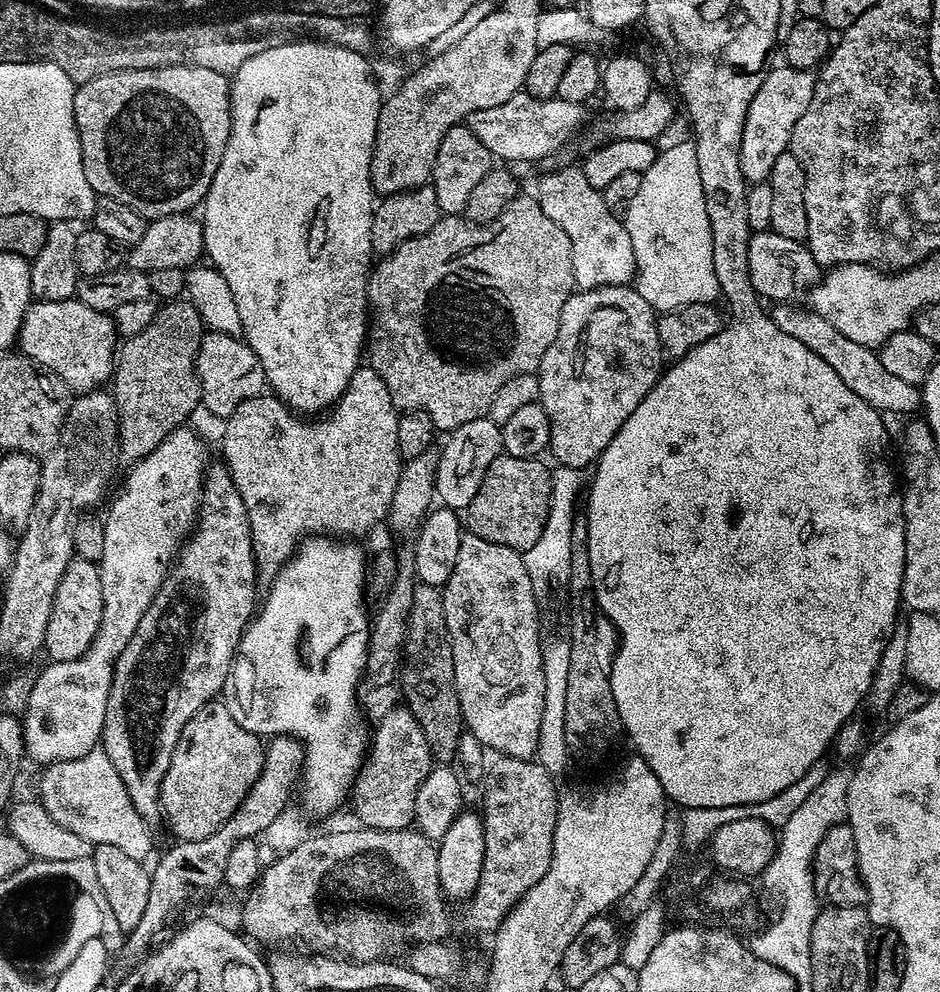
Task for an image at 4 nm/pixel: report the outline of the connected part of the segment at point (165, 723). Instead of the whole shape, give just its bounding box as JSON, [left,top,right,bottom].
[102,463,258,821]

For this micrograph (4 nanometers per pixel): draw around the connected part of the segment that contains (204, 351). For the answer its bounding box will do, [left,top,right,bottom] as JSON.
[196,331,266,418]

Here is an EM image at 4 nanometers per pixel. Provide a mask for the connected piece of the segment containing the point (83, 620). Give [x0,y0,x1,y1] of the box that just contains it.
[43,558,103,662]

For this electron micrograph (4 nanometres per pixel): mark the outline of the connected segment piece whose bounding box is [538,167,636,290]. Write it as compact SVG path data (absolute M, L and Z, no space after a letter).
M579 167L560 168L542 177L538 199L542 210L546 210L547 216L557 226L562 226L566 238L570 238L577 289L606 288L619 284L628 286L633 283L636 275L634 249L624 221L606 206L601 189L586 182L583 170Z

